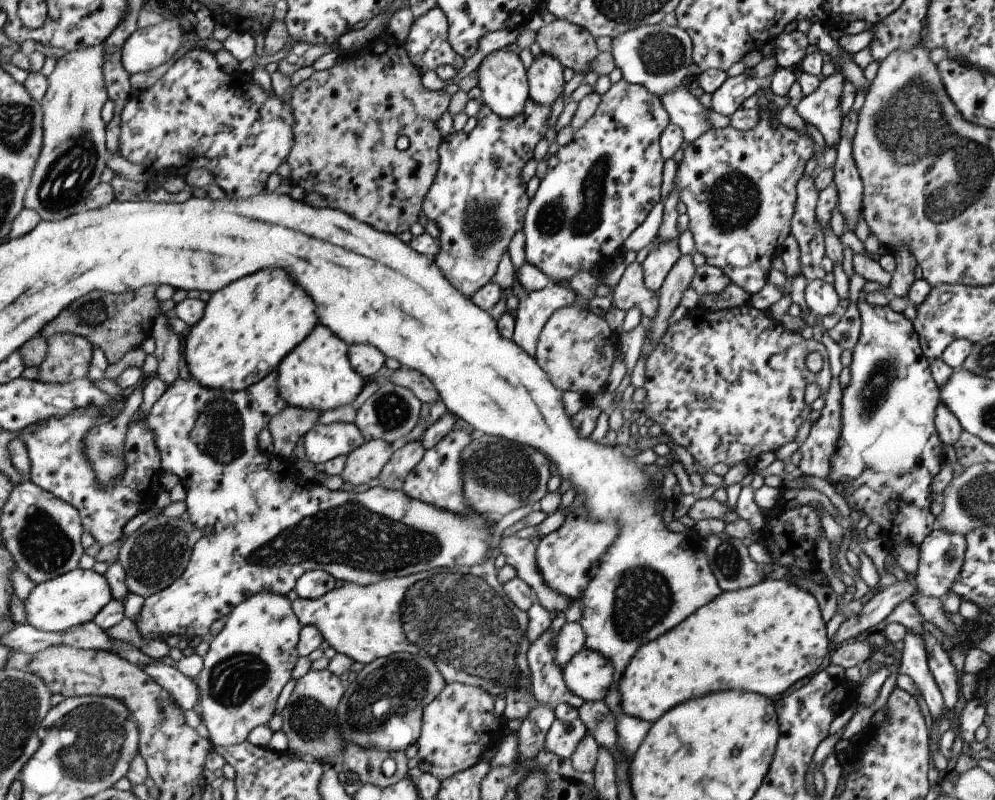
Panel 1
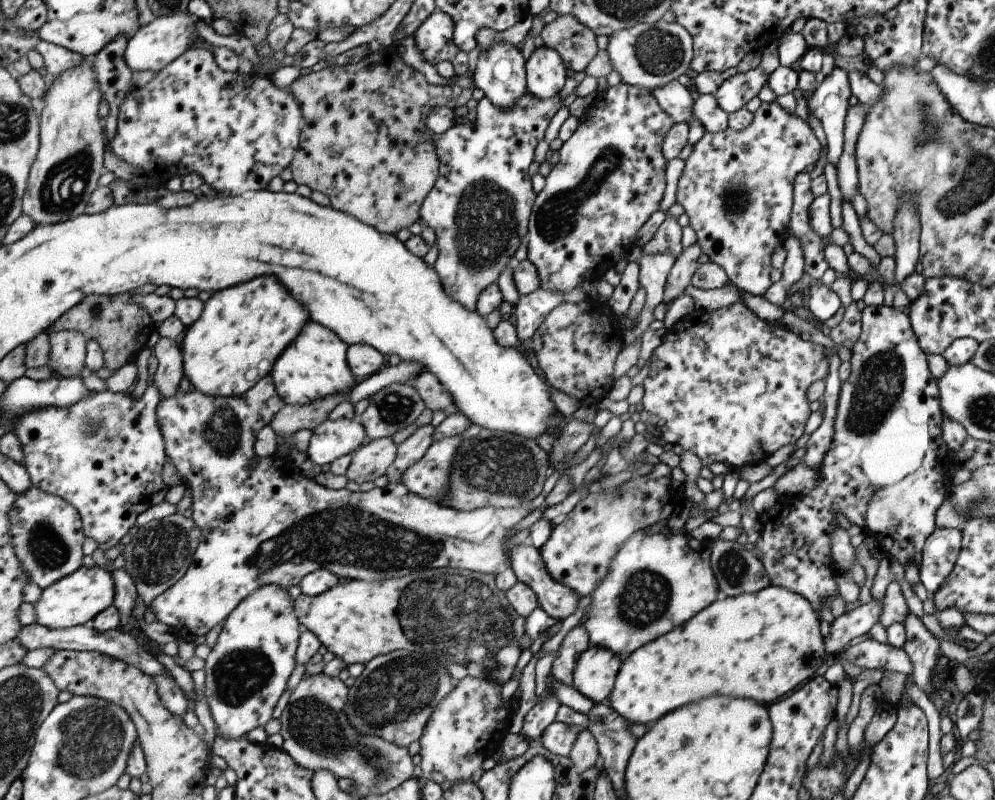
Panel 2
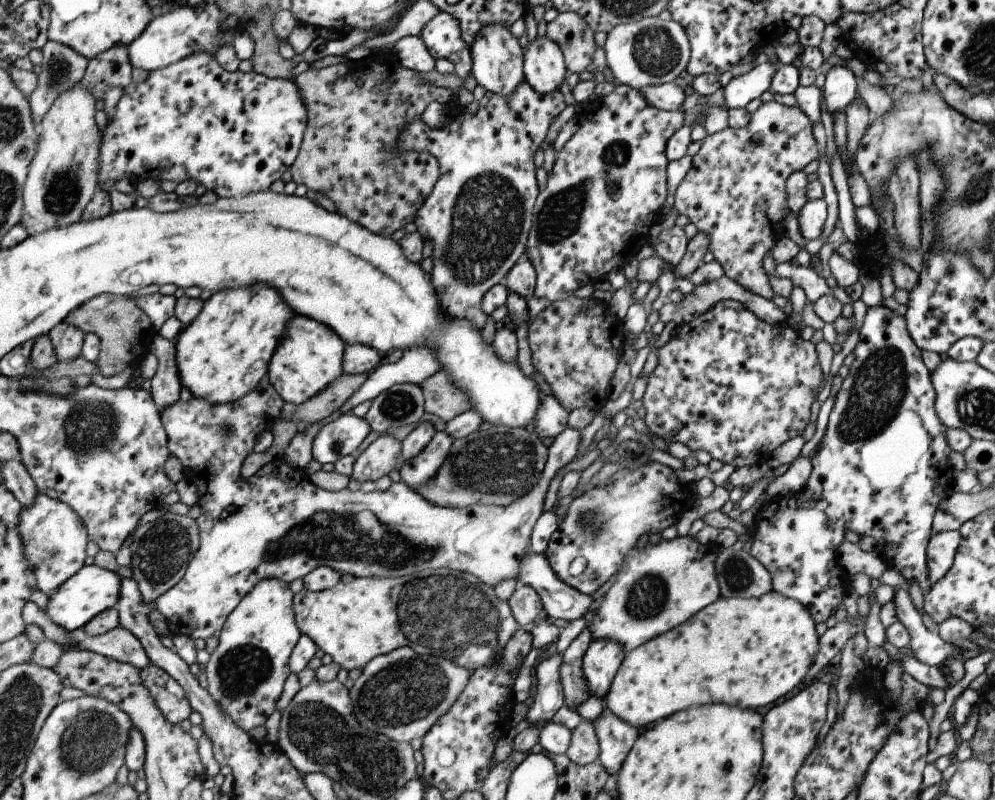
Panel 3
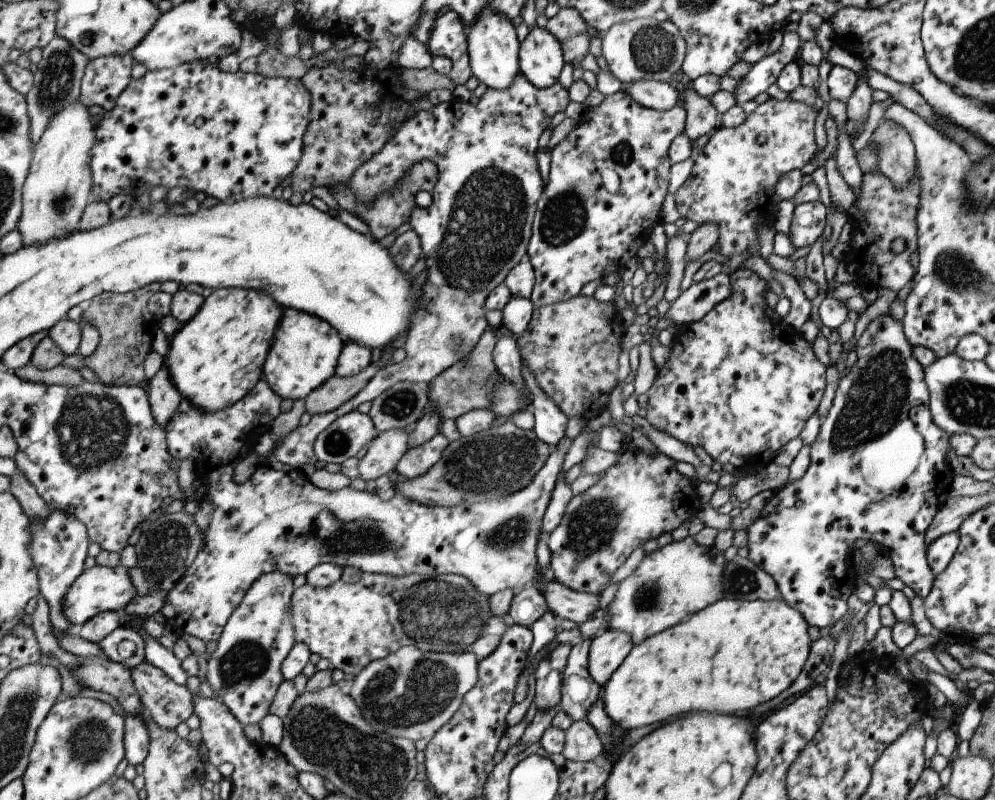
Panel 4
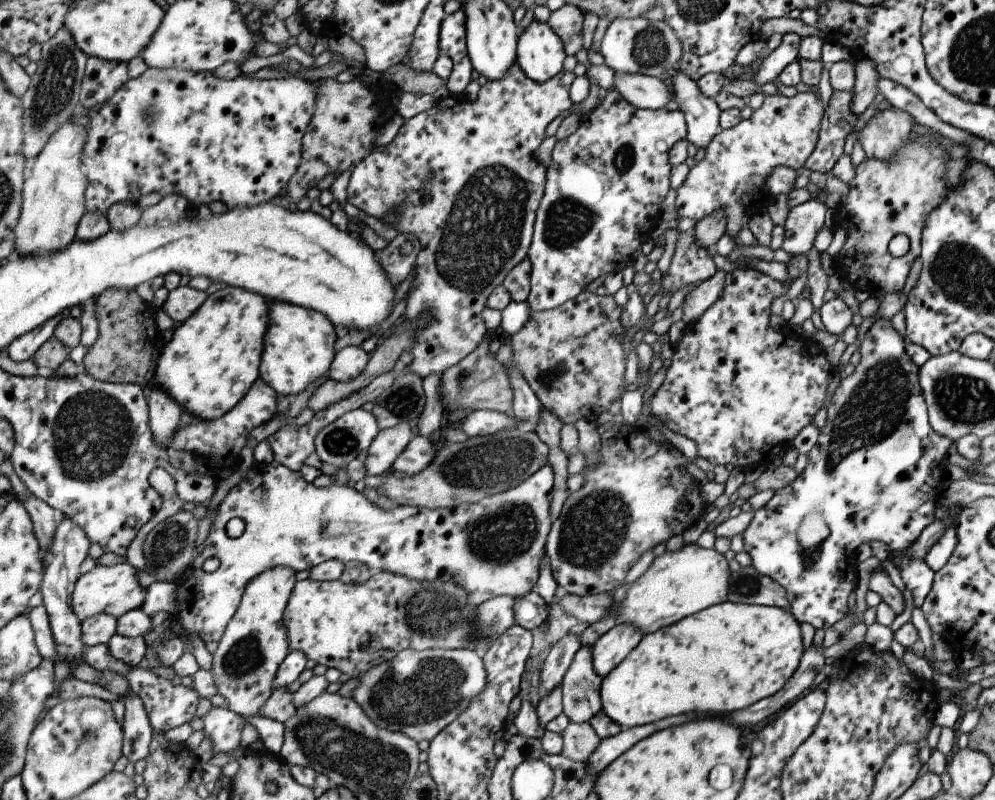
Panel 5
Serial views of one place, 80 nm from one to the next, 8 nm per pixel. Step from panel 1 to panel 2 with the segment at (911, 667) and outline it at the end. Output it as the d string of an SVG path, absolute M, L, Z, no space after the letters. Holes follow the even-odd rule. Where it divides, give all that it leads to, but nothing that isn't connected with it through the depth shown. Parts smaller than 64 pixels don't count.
M912 613L904 616L903 626L906 639L902 644L902 649L912 664L910 677L915 686L922 692L929 691L931 695L937 688L932 673L933 666L942 655L937 637L929 633L923 627L920 618Z

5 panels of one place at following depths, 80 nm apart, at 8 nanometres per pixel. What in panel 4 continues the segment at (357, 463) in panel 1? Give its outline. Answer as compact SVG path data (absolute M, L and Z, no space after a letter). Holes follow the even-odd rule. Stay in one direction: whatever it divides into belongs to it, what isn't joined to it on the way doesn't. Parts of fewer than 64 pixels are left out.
M391 429L379 433L367 444L365 455L358 460L359 478L367 481L386 474L394 476L397 461L408 448L405 429Z

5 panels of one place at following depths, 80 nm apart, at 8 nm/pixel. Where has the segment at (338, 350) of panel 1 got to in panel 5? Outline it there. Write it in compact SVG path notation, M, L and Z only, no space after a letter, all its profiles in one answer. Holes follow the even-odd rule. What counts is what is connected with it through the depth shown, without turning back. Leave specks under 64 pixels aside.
M269 302L267 312L269 324L263 336L258 377L277 395L291 399L317 378L326 377L334 355L334 328L327 318L323 318L323 314L285 302Z

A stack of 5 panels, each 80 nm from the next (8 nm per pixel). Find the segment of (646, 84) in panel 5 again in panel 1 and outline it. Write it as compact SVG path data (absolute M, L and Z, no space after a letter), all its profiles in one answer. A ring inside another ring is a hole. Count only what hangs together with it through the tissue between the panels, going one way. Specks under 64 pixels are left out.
M683 85L663 93L659 102L668 114L669 122L680 126L684 140L689 143L712 128L698 98Z

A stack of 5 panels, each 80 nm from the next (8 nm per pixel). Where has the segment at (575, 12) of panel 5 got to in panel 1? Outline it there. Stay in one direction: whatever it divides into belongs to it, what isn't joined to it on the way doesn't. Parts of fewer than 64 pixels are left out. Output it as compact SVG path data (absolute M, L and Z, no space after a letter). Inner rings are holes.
M554 19L536 30L535 42L539 45L541 52L556 58L563 68L567 67L574 73L585 71L598 53L595 39L587 30L563 19Z

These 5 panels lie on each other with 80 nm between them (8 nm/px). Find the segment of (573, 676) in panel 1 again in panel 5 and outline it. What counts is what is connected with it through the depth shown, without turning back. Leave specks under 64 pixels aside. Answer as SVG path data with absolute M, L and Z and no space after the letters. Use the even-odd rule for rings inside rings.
M617 622L590 648L593 670L603 678L629 654L643 635L636 625Z

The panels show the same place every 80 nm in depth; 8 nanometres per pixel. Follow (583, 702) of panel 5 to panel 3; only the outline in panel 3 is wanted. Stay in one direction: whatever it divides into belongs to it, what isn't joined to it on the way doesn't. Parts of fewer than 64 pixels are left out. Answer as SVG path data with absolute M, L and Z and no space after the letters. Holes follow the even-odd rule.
M585 627L562 652L558 670L559 684L562 688L564 705L573 711L590 697L582 673L582 658L592 639L589 629Z

